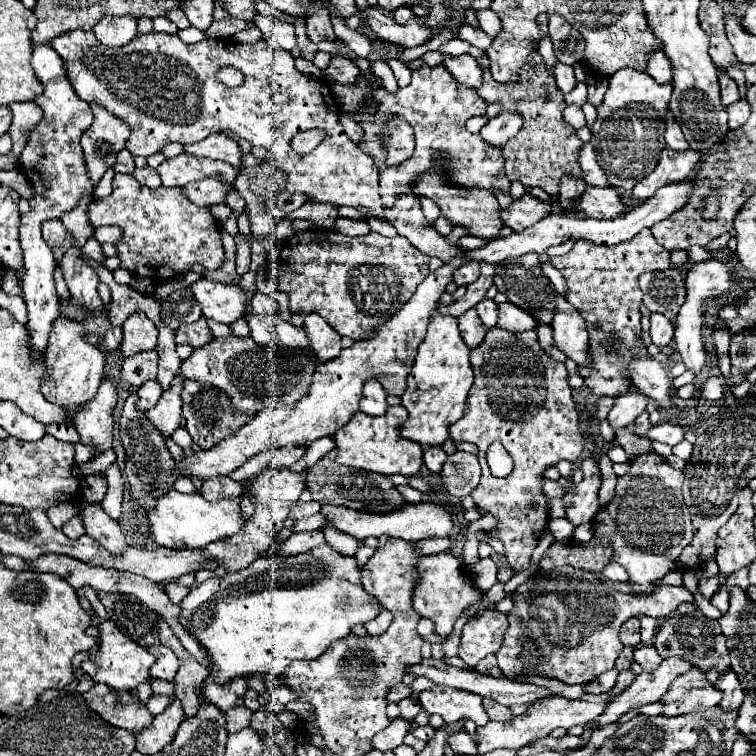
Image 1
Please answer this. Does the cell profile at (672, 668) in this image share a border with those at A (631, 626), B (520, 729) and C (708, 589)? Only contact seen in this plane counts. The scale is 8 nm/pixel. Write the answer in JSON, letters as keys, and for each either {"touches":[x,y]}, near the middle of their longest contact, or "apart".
{"A":"apart","B":{"touches":[611,702]},"C":"apart"}

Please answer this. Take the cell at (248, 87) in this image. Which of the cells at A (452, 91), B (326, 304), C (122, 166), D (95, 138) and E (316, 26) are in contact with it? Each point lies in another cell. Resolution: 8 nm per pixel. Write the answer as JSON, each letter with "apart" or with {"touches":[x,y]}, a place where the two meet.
{"A":{"touches":[378,177]},"B":{"touches":[414,246]},"C":{"touches":[130,151]},"D":{"touches":[118,116]},"E":"apart"}

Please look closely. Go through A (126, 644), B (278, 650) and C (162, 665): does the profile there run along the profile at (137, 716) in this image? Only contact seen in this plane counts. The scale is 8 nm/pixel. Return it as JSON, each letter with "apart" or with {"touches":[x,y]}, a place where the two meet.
{"A":{"touches":[114,689]},"B":"apart","C":"apart"}

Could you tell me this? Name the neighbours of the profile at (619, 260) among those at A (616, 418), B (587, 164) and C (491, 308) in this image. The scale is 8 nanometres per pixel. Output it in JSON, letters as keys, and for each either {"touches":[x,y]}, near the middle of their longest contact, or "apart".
{"A":{"touches":[625,394]},"B":"apart","C":"apart"}

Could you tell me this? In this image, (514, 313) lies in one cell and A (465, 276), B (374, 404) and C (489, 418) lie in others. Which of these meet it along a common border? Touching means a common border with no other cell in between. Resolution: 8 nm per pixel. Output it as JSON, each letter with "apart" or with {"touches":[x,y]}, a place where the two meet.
{"A":"apart","B":"apart","C":{"touches":[513,332]}}

